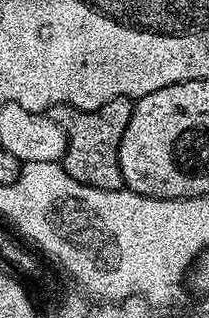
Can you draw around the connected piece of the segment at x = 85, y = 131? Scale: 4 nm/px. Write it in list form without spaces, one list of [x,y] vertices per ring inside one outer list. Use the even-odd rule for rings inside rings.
[[[116,97],[95,111],[81,111],[64,103],[51,107],[48,112],[50,119],[61,125],[66,134],[66,152],[63,153],[60,162],[68,177],[92,189],[123,190],[118,154],[124,129],[133,112],[134,103],[124,97]]]

